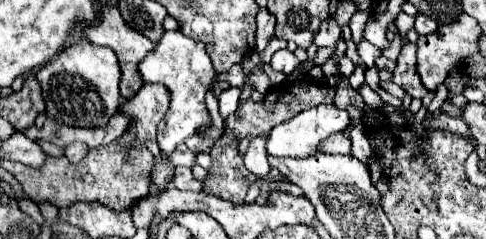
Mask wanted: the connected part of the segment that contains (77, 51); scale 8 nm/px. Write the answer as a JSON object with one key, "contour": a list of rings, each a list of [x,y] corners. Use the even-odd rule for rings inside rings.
{"contour":[[[80,40],[64,48],[52,62],[48,62],[36,72],[36,78],[40,82],[42,96],[46,102],[46,116],[52,116],[66,126],[106,126],[106,122],[118,112],[122,102],[118,88],[120,66],[116,54],[110,48],[96,46],[88,40]]]}

